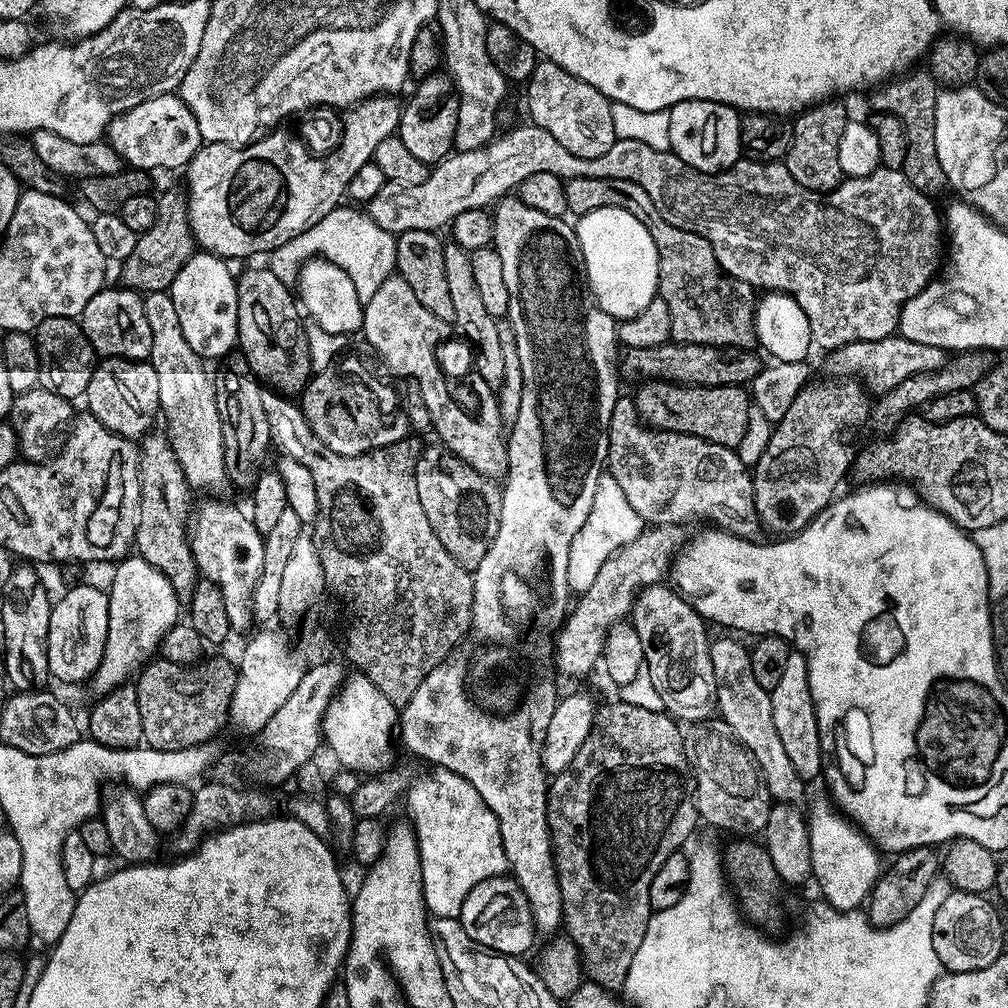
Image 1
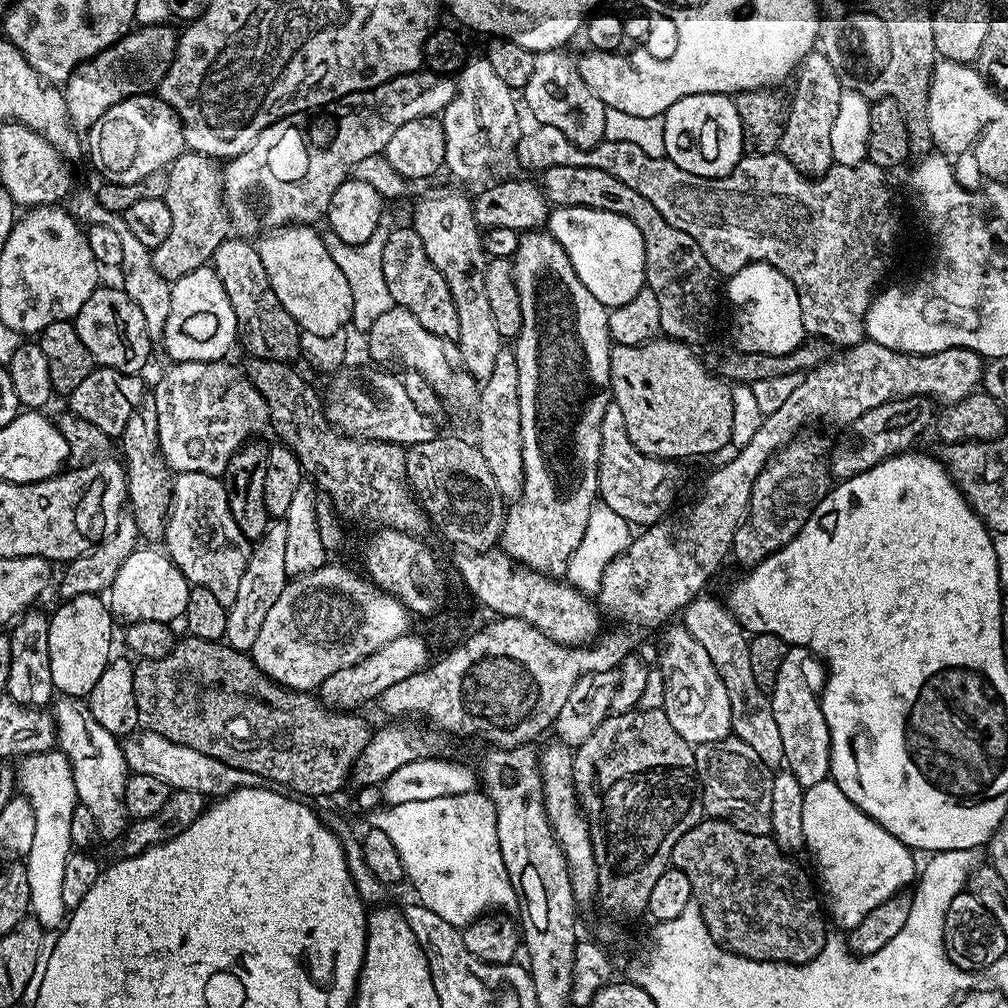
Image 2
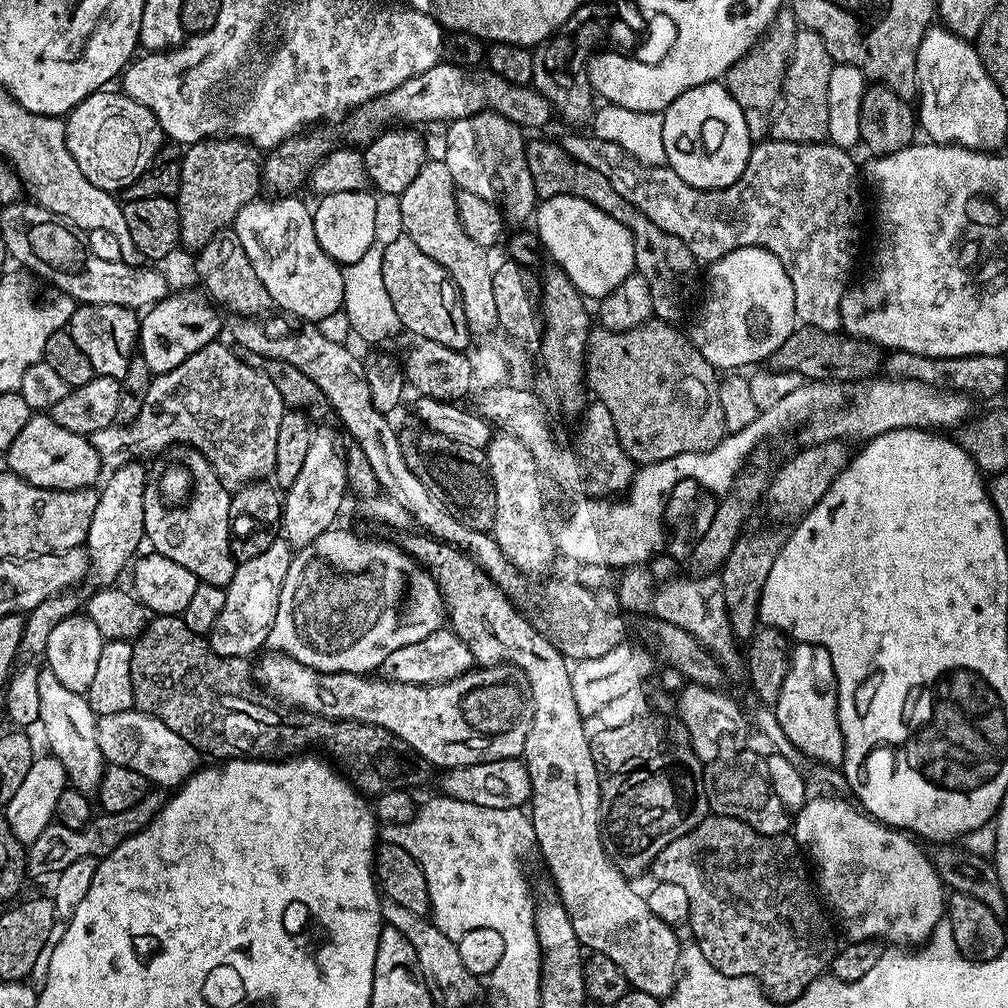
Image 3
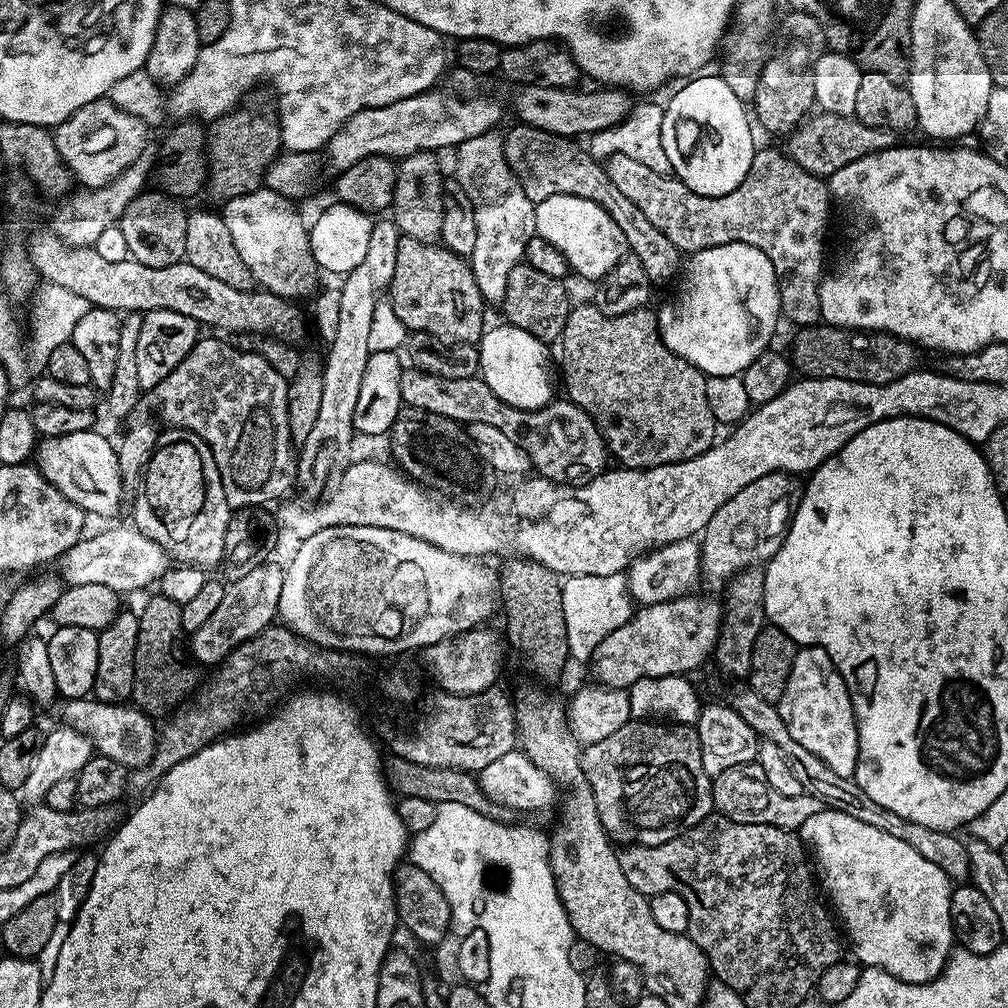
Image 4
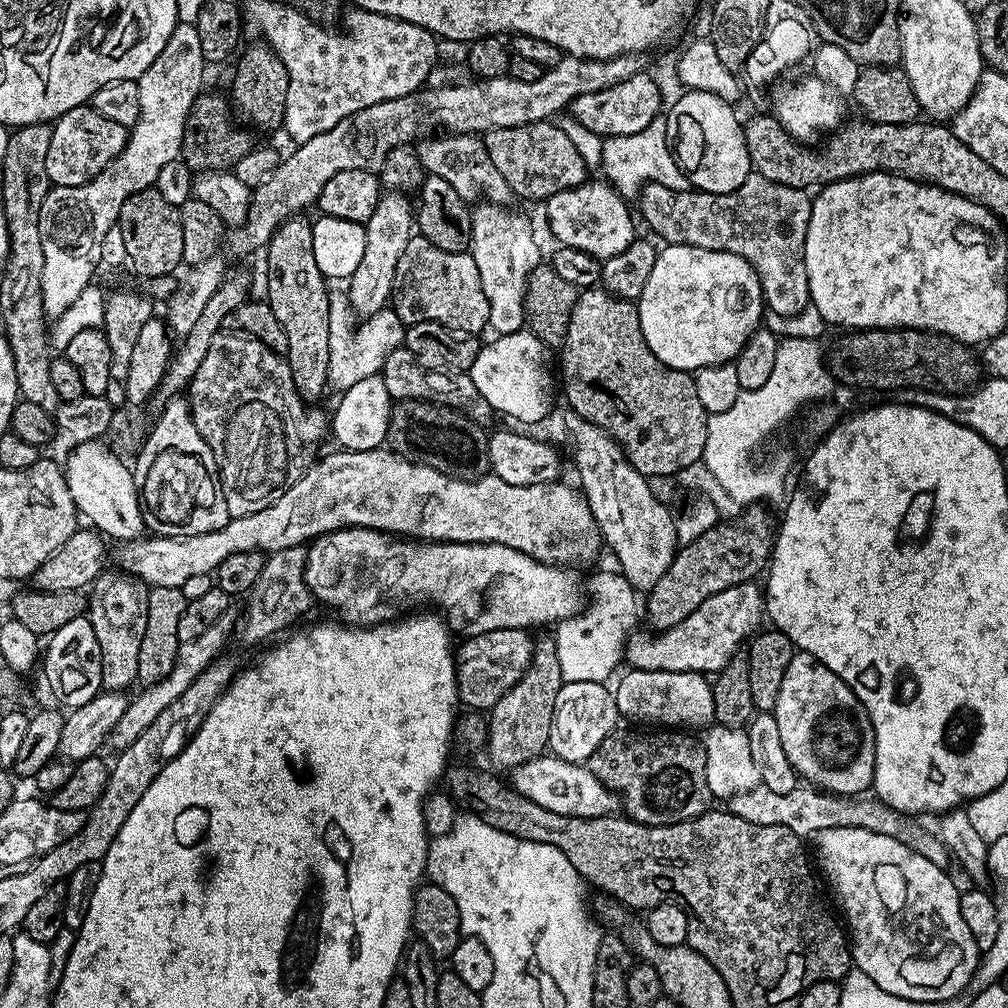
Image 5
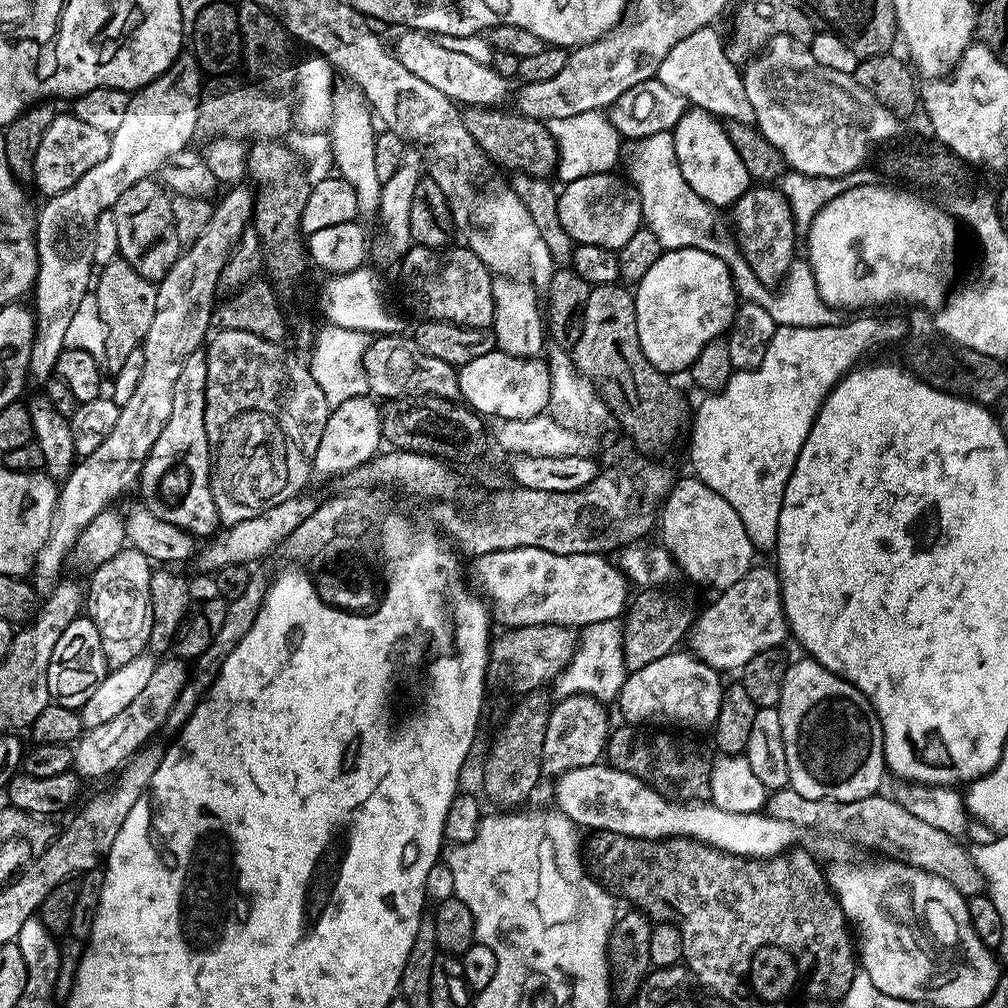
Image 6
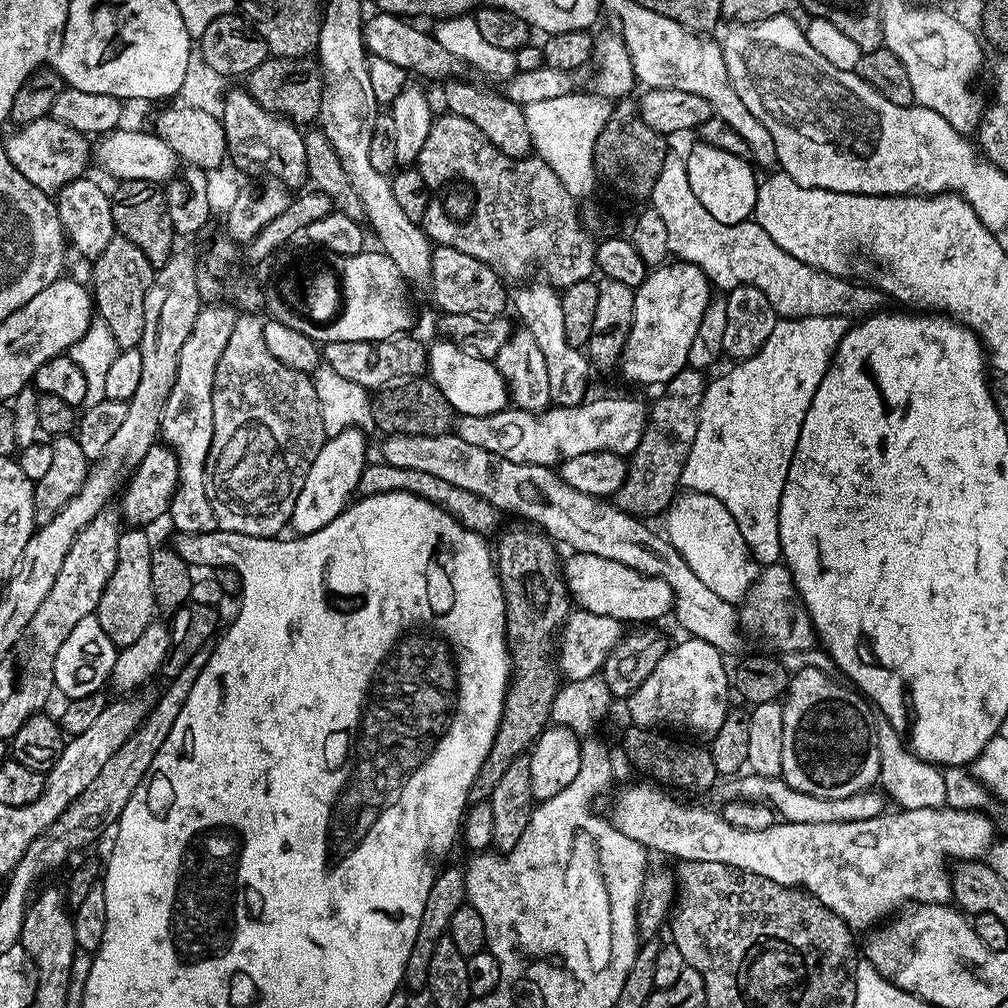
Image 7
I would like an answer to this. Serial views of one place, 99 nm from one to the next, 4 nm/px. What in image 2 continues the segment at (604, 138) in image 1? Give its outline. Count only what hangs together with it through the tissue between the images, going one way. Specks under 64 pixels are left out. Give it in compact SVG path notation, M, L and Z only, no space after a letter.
M555 48L536 53L530 82L526 82L522 90L522 104L525 109L528 107L537 125L555 126L570 142L574 142L574 146L593 148L605 139L606 108L598 94L594 94L594 90L582 82L577 57L572 57L568 50Z

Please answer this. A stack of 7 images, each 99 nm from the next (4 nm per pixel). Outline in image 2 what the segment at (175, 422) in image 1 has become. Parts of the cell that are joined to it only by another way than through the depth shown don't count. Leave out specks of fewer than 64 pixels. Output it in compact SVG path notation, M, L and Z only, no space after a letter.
M95 194L75 196L71 197L71 200L73 200L70 211L77 221L83 222L85 225L101 224L102 226L110 226L110 230L114 230L118 234L118 238L122 241L120 268L122 273L124 272L123 290L136 303L138 310L142 310L142 318L146 318L146 330L149 334L153 338L163 337L166 318L170 318L171 283L166 278L162 278L162 274L158 274L158 270L154 270L151 251L146 246L142 246L142 242L138 242L138 237L126 226L121 213L106 210L106 206L102 206L102 202L98 202Z

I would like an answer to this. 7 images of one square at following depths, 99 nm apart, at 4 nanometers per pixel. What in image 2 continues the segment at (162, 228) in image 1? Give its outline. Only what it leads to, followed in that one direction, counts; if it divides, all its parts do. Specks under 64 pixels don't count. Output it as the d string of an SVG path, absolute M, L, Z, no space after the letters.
M185 150L166 171L168 185L163 200L172 215L172 229L151 253L154 270L171 282L211 261L218 246L229 239L230 221L228 206L224 203L224 169L213 157Z

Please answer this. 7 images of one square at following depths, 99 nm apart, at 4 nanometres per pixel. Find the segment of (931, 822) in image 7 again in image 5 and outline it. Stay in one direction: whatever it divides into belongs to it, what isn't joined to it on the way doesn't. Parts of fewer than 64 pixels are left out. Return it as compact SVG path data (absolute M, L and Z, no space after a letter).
M545 754L535 756L530 762L511 769L510 783L518 794L526 794L530 802L554 810L554 814L566 814L574 818L598 818L610 816L617 811L618 797L606 787L583 763L561 760L559 756Z

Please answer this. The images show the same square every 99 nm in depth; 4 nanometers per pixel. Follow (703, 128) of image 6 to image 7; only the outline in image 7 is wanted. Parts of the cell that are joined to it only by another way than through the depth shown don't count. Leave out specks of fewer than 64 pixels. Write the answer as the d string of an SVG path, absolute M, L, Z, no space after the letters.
M696 142L686 152L686 174L690 178L690 190L694 190L694 198L698 198L709 214L718 218L718 222L737 224L755 213L758 176L755 176L757 173L753 165L745 157L726 154L726 150Z

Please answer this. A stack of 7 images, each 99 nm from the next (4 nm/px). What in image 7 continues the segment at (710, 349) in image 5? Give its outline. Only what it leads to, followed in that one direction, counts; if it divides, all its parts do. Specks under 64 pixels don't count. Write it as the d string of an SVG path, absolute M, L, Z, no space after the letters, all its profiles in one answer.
M676 260L653 267L635 293L632 329L618 361L618 372L636 384L663 386L674 374L689 367L687 354L707 304L713 298L714 288L697 264Z

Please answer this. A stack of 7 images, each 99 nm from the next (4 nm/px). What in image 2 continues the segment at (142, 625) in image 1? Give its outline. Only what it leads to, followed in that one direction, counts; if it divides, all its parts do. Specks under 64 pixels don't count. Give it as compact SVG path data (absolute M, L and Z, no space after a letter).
M144 547L133 551L118 568L108 591L109 611L126 624L138 621L173 623L178 616L187 613L192 586L167 553Z

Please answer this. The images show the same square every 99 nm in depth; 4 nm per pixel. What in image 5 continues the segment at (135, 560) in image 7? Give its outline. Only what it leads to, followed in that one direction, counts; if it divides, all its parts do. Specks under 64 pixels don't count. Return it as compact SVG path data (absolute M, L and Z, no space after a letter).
M105 570L96 577L96 583L91 585L90 601L86 606L88 621L94 626L94 638L98 638L98 646L102 654L102 678L100 687L105 692L124 692L131 684L137 683L138 649L142 647L142 634L146 634L146 606L148 605L149 587L143 580L129 576L119 570Z

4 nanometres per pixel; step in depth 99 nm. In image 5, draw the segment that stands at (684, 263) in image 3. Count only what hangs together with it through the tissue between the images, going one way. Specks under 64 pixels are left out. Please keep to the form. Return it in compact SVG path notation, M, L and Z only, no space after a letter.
M539 120L526 126L506 126L483 133L482 139L498 174L506 178L512 193L524 200L547 202L554 194L576 188L589 179L590 167L559 123Z

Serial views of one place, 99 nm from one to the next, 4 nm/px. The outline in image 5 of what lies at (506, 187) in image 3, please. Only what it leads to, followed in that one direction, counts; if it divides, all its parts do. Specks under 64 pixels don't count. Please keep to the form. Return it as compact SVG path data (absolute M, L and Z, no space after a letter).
M480 202L471 211L470 251L490 307L489 329L497 335L523 329L526 322L525 283L529 273L542 262L531 222L510 209L491 202Z

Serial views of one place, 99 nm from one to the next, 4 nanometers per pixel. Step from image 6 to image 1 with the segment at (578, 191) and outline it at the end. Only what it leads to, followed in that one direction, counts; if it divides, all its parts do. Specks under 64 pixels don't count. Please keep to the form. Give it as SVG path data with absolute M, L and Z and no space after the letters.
M614 206L590 210L575 221L574 227L587 285L597 306L617 322L646 310L660 286L660 259L650 230L634 214Z

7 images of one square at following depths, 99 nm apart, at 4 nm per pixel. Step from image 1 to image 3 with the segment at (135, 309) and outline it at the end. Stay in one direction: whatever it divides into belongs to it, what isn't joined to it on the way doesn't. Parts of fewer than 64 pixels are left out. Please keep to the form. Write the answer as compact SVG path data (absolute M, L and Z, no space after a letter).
M82 304L68 320L66 331L78 342L82 354L90 358L93 373L98 376L109 376L123 381L128 372L132 357L138 348L140 339L141 317L126 306L109 304Z

